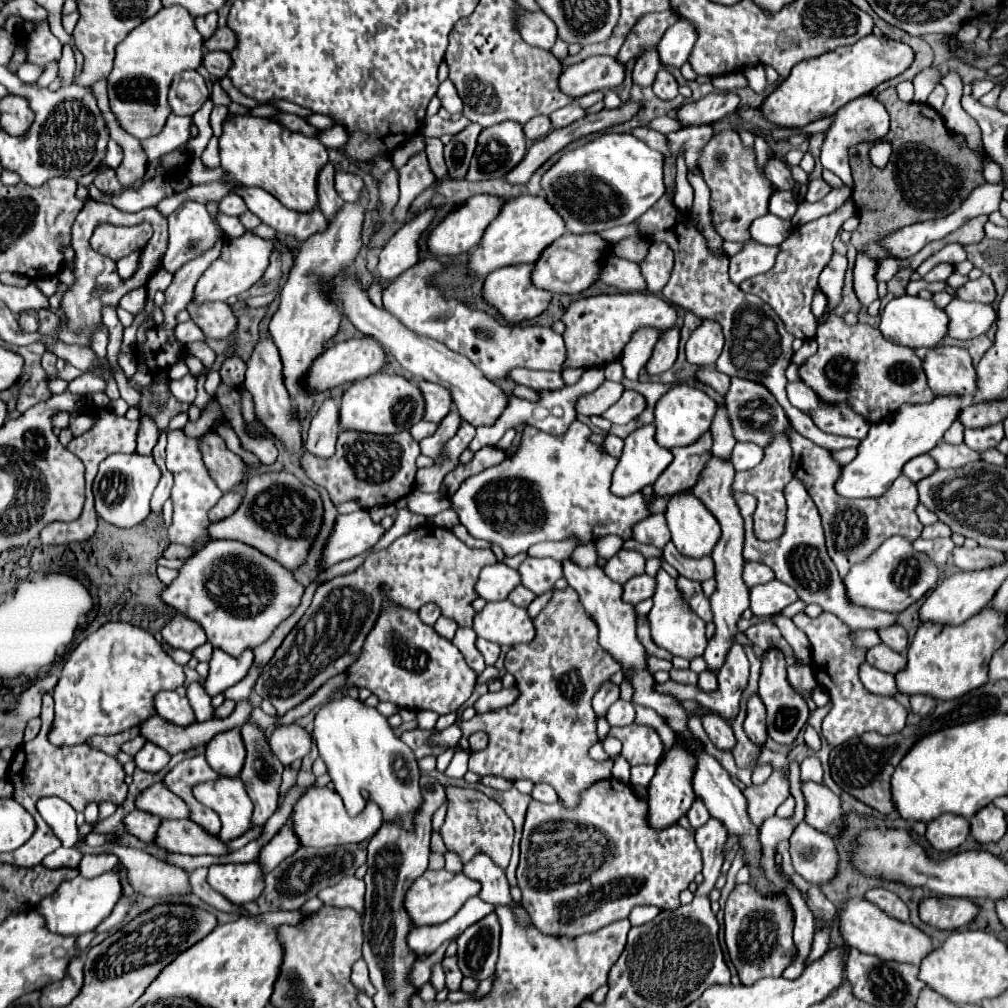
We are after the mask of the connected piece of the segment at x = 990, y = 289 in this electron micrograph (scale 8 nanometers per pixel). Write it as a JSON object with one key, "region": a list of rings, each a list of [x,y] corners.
{"region":[[[982,275],[976,281],[968,281],[964,283],[960,289],[956,289],[956,299],[962,301],[978,301],[978,303],[992,303],[996,297],[992,279],[988,279],[986,275]]]}

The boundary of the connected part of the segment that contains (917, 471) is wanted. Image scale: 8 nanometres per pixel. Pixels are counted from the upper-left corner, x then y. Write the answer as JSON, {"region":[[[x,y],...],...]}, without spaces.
{"region":[[[918,455],[914,459],[910,459],[910,463],[906,463],[904,467],[904,475],[910,477],[914,483],[918,483],[920,479],[932,475],[938,469],[938,465],[934,463],[934,459],[930,459],[930,455]]]}

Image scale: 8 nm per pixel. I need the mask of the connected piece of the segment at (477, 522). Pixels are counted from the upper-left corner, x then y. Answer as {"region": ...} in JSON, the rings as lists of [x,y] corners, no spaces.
{"region":[[[574,421],[566,435],[552,437],[544,431],[528,427],[522,437],[518,453],[510,459],[504,459],[500,465],[480,471],[466,479],[460,489],[450,497],[452,511],[456,511],[460,523],[476,539],[488,543],[498,543],[506,555],[526,553],[532,545],[540,541],[562,541],[570,535],[576,535],[582,543],[592,543],[604,535],[618,535],[630,539],[630,529],[634,523],[648,517],[648,503],[642,493],[630,497],[616,497],[610,491],[610,477],[616,467],[616,459],[602,455],[602,447],[590,443],[592,431],[588,425]]]}

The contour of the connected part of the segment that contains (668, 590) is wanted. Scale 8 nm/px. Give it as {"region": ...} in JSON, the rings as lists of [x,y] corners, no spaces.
{"region":[[[664,569],[658,571],[656,577],[656,593],[652,597],[654,607],[648,613],[648,621],[650,621],[650,631],[652,631],[652,641],[666,649],[672,655],[684,657],[684,659],[694,659],[700,657],[706,649],[706,623],[690,609],[690,605],[686,603],[686,599],[682,597],[682,593],[676,587],[676,579],[672,579]]]}

